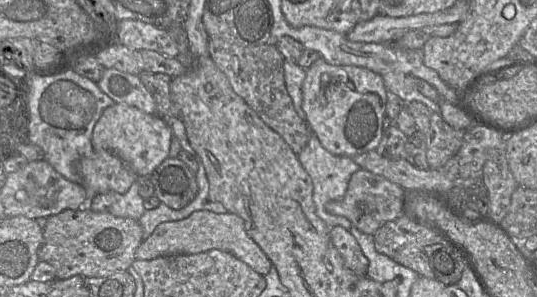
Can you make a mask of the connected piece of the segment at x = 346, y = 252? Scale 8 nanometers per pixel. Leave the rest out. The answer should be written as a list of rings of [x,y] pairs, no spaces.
[[[335,226],[330,228],[330,238],[345,266],[358,276],[366,276],[369,262],[353,235],[343,227]]]

